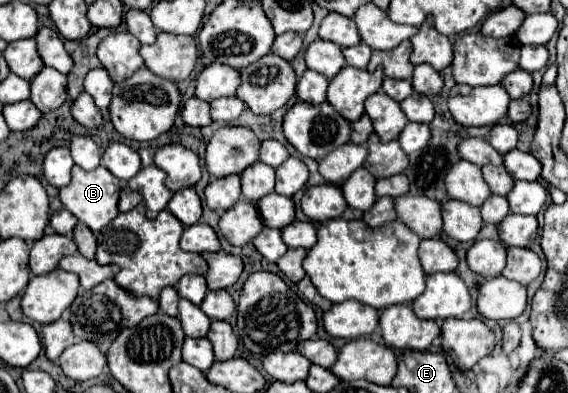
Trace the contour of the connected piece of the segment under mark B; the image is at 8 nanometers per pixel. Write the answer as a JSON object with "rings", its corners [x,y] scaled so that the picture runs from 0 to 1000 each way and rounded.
{"rings":[[[132,420],[125,435],[125,466],[104,481],[104,506],[118,537],[125,537],[143,567],[150,567],[164,593],[171,593],[210,547],[206,537],[210,486],[213,486],[210,455],[202,455],[202,445],[195,445],[185,425],[146,435]]]}

